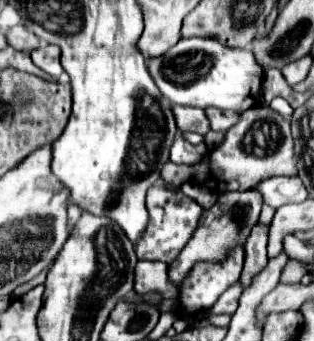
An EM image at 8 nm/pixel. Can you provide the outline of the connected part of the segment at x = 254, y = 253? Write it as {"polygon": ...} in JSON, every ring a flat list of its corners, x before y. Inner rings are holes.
{"polygon":[[254,225,254,231,250,231,250,239,246,239,246,261,244,261,244,271,242,271,242,285,246,287,252,277,266,267,268,257,266,257,266,243,268,243,268,227,266,225]]}

